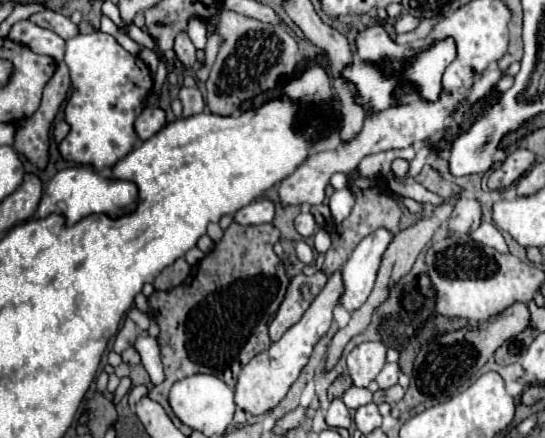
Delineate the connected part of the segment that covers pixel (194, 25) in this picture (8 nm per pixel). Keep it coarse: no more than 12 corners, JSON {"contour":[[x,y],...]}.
{"contour":[[193,17],[187,35],[197,49],[205,49],[207,23]]}

